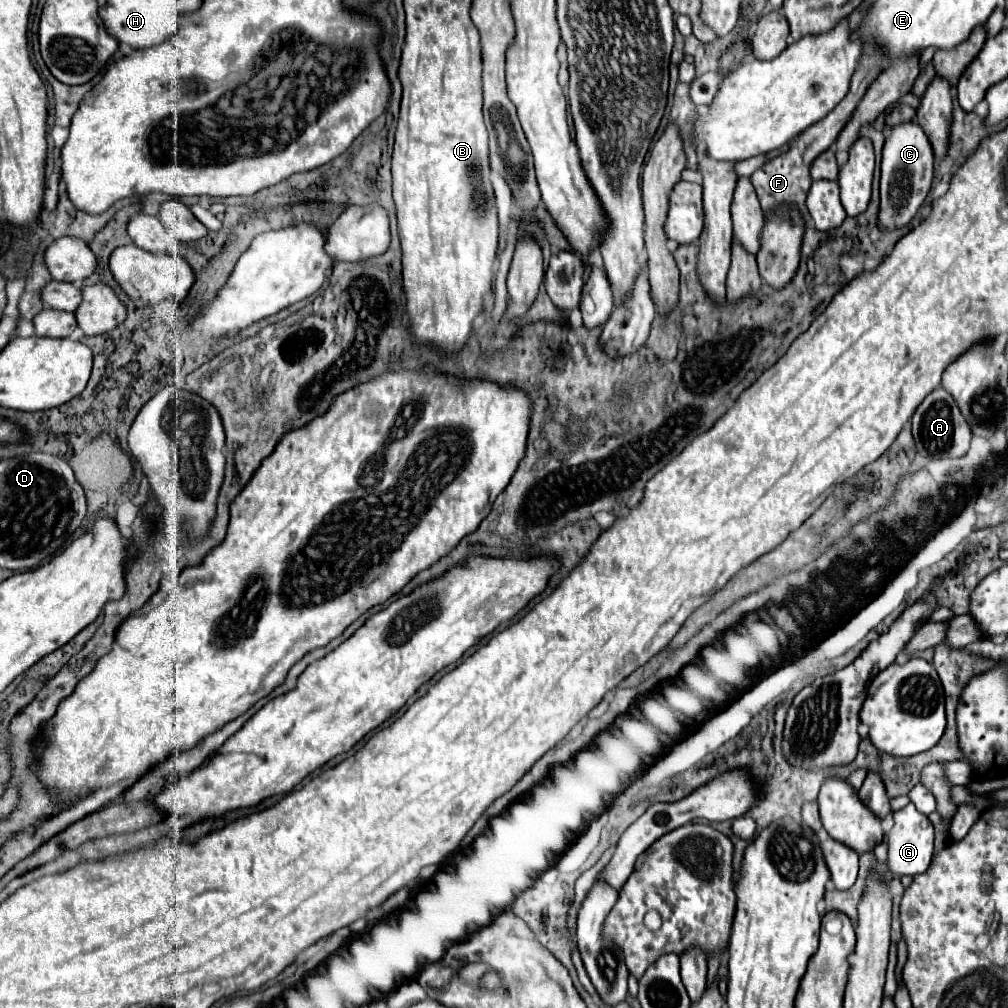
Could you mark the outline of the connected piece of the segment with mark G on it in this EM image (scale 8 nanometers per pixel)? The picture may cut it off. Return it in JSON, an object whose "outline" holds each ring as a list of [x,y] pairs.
{"outline":[[[912,803],[894,813],[894,825],[886,831],[884,839],[888,845],[888,869],[894,875],[918,875],[930,867],[930,859],[934,853],[934,827],[926,815],[916,811]]]}

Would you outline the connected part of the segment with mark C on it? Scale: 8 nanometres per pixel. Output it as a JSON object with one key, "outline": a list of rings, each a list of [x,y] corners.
{"outline":[[[916,121],[896,125],[884,143],[882,179],[880,179],[880,213],[878,227],[882,231],[894,231],[900,225],[908,225],[920,205],[924,203],[934,171],[934,155],[928,137]]]}

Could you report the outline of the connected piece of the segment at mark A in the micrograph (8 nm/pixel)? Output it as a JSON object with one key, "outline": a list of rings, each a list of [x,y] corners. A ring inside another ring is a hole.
{"outline":[[[938,387],[916,407],[912,415],[912,435],[918,453],[924,457],[964,457],[970,449],[972,429],[968,421],[964,421],[964,415],[960,413],[954,397],[946,389]]]}

